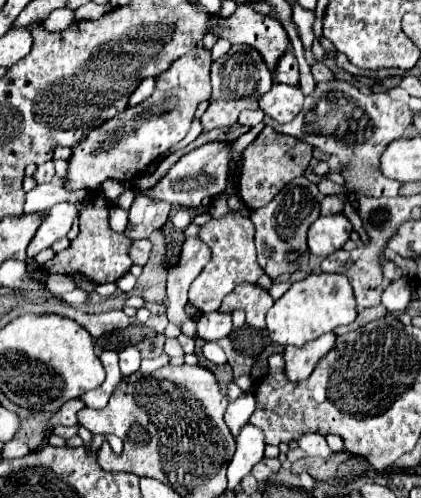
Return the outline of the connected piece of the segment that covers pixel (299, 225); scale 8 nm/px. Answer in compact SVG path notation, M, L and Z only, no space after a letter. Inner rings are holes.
M298 176L290 184L284 186L282 192L274 196L274 200L258 210L250 212L250 218L256 226L256 250L258 250L258 264L264 272L274 280L280 274L292 274L296 270L304 270L310 258L306 232L310 224L320 216L320 192L314 182L306 176Z

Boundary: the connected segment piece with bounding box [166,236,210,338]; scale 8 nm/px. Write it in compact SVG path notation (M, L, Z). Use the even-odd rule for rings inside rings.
M188 238L182 244L178 262L172 264L168 272L168 288L166 288L166 300L168 300L168 320L178 324L182 334L188 338L196 338L196 324L186 316L184 306L188 302L188 288L194 282L194 278L202 272L202 268L210 262L210 248L198 238Z

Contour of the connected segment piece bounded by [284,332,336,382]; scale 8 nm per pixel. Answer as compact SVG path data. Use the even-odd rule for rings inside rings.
M328 332L316 340L312 340L312 344L306 344L304 348L292 348L288 346L284 350L284 360L286 360L286 376L294 382L294 380L304 380L312 374L316 362L326 356L328 350L334 348L336 342L336 334Z

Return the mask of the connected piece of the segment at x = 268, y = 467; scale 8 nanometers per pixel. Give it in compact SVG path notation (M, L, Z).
M262 458L262 460L252 468L252 476L254 476L258 482L266 482L266 480L268 480L270 476L274 476L278 470L280 470L280 462L278 462L278 460Z

